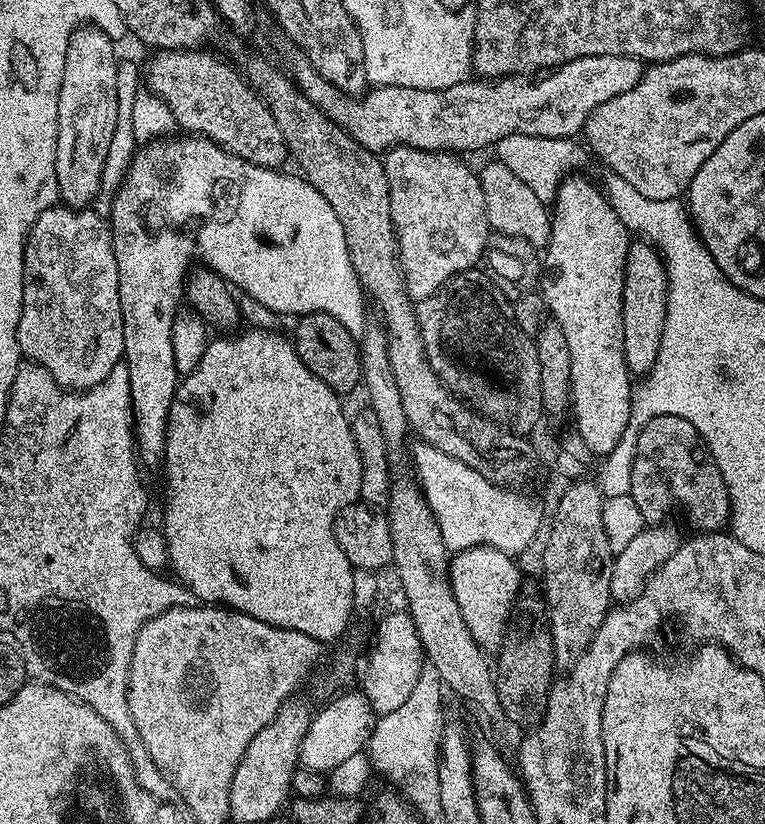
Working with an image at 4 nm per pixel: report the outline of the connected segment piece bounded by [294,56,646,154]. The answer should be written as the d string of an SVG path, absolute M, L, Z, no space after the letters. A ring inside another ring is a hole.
M587 56L566 62L560 68L551 69L547 74L535 78L501 78L499 80L480 80L469 78L463 84L450 86L446 90L414 90L390 86L372 86L359 98L346 96L321 76L306 62L300 62L294 75L294 83L305 98L315 108L319 108L332 123L344 131L366 149L377 154L387 153L394 148L416 148L422 152L451 152L465 154L476 152L479 148L491 149L502 138L510 134L526 134L547 140L566 140L583 133L584 123L602 102L634 90L644 77L646 68L635 56Z

